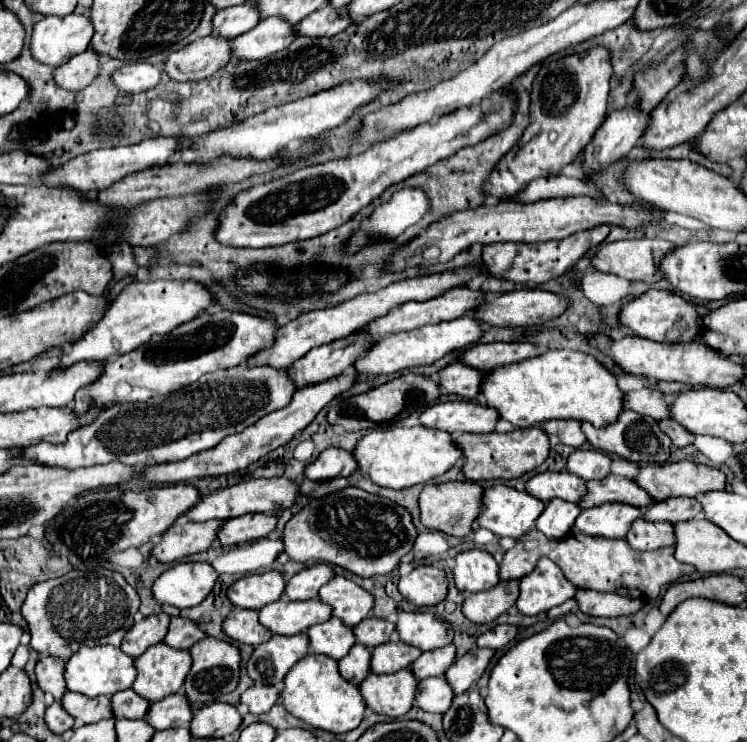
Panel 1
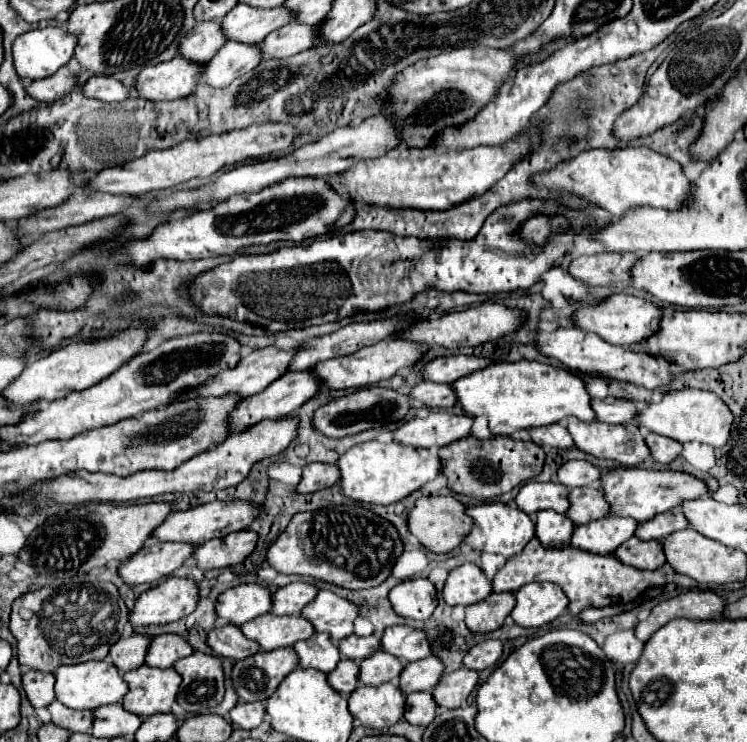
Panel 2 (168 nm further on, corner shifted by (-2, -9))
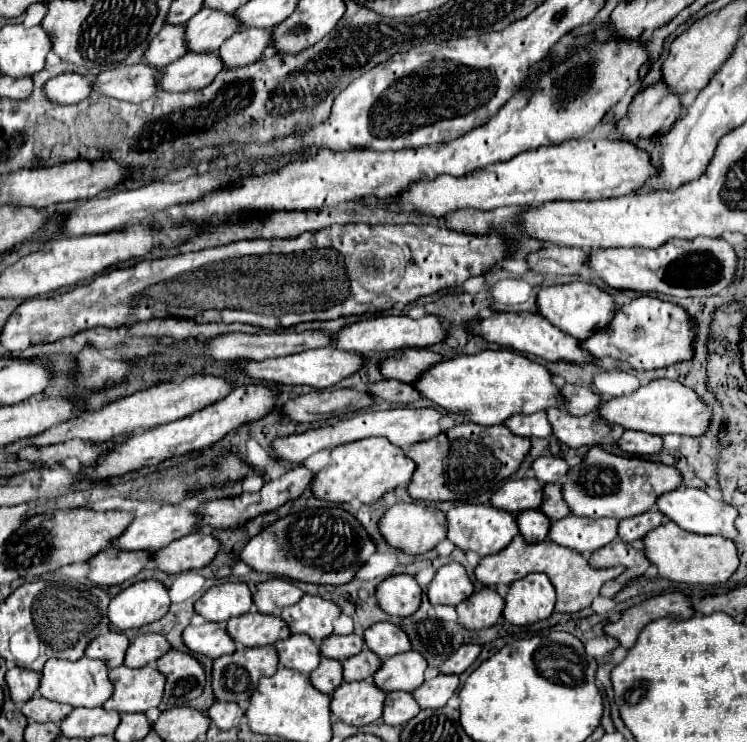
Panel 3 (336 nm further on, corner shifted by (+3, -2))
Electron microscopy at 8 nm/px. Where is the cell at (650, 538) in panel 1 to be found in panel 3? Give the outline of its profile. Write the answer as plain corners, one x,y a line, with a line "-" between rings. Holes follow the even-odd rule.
616,538
612,544
606,544
604,548
596,550
596,552
590,556
588,564
590,564
592,568
624,566
624,572
622,572
618,578
614,578
614,580
610,580
610,582
606,582
606,584
602,586
600,594
606,596
606,598
612,598
626,582
630,582
632,578
642,576
642,574
648,570
648,566
650,566
648,558
642,554
642,550
634,548
632,544
620,542
620,538

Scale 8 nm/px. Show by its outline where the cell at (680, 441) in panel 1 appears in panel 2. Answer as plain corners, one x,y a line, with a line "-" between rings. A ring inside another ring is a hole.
647,433
645,443
649,445
653,459
663,463
663,465
671,463
683,451
683,445
679,441
669,441
669,437
661,437
657,433

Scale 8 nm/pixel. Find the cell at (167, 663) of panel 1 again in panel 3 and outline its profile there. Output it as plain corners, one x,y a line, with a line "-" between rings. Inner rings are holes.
118,666
110,670
110,680
114,684
114,692
102,708
116,710
118,714
134,714
146,712
148,708
156,708
160,704
166,678
154,666

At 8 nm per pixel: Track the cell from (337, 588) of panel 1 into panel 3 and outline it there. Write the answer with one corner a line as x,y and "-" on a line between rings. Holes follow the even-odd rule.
304,594
298,604
292,604
280,612
280,618
288,624
290,634
306,634
316,644
332,634
332,624
340,616
340,608
320,596

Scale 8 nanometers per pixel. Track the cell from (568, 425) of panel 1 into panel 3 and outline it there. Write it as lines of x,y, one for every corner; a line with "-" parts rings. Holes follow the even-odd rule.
536,412
536,414
530,414
530,416
518,414
516,418
508,418
508,422
504,422
504,426
512,434
518,434
518,436
524,436
524,438
530,438
530,436
544,438
544,436
552,434
552,426
550,426
544,412

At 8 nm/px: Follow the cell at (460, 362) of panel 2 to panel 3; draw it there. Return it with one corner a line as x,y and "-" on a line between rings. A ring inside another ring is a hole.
404,350
404,352
396,352
394,356
386,358
380,362
380,374
386,380
400,380
400,382
414,382
428,366
440,362
442,356
430,350

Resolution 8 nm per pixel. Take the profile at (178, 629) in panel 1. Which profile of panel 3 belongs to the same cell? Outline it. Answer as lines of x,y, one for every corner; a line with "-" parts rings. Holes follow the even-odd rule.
138,634
126,652
124,666
142,668
154,664
168,650
168,642
166,638
162,638
162,634

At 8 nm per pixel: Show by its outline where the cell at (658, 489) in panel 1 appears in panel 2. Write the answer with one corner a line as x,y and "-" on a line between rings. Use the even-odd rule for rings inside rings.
613,469
609,475
603,475
603,489
605,499
611,505
613,515
633,517
635,521
643,523
655,517
657,513
665,513
683,501
699,499
709,493
709,487
689,473
681,471
653,471
653,469

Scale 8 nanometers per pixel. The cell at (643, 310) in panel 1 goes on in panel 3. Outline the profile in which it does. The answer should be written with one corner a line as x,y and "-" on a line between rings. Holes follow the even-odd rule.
572,282
572,284
562,284
562,286
548,286
542,288
536,296
536,312
552,322
552,326
560,328
562,332
570,334
572,338
584,340
592,332
608,326
616,312
616,304
608,292
598,288
596,284
586,284
586,282

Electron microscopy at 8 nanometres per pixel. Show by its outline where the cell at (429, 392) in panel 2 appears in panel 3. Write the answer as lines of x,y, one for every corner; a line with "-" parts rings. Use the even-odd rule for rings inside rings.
380,380
376,384
372,384
368,388
368,392
384,402
390,402
390,404
412,404
416,402
420,396
418,392
414,390
412,384
404,384
404,382
396,382
396,380

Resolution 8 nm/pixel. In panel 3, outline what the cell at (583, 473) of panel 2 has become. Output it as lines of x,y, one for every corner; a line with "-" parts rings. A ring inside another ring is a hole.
540,456
532,462
532,470
534,478
540,484
548,484
548,482
558,482
562,476
566,476
568,464
560,456

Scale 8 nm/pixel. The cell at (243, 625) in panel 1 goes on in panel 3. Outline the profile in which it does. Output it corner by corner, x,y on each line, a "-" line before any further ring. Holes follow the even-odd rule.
206,622
202,626
186,626
182,638
190,652
208,656
212,660
224,654
232,654
236,650
236,644
228,636
226,628
216,622

